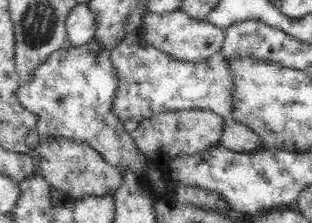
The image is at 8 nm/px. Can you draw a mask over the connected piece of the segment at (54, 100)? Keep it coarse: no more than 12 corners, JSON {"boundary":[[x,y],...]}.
{"boundary":[[97,37],[53,52],[19,88],[41,136],[92,145],[146,174],[115,113],[119,75]]}

